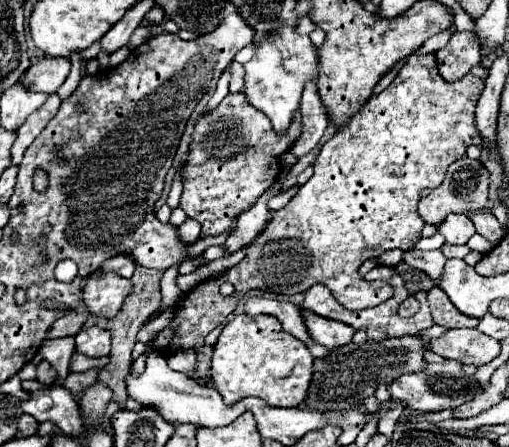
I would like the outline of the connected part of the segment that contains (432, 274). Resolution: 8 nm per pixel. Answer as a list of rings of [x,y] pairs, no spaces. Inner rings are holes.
[[[407,250],[403,254],[403,260],[415,268],[415,270],[421,270],[425,272],[433,282],[439,284],[441,276],[443,276],[443,264],[447,262],[447,258],[443,256],[441,250]]]

